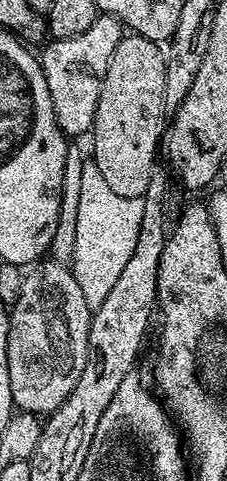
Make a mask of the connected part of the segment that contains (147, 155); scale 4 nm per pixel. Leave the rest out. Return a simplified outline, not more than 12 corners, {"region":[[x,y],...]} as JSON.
{"region":[[122,36],[91,160],[144,198],[163,141],[166,54]]}

